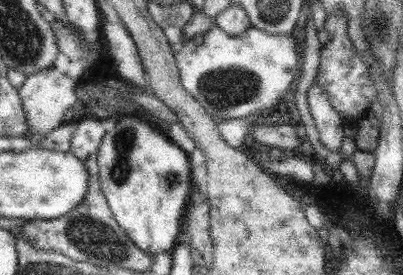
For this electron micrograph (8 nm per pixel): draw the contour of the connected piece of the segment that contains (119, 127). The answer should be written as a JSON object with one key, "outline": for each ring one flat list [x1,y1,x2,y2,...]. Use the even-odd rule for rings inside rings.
{"outline":[[139,115,129,116,116,123,115,127,103,137,102,145,98,152,98,165,100,168,100,182,103,194,106,195,110,203,114,217,118,219,118,223,123,227,123,230,126,230,127,234,130,235,133,243,135,243,139,249,152,254,159,254,159,252,165,251,171,253,171,251,176,248,177,244,180,243,181,235,183,234,181,218,187,214,185,208,187,208,187,203,190,202,189,194,194,191,196,185,192,180,192,164,188,152,183,147,179,146,177,142,174,142,168,134,165,134,164,129,153,125,151,121,147,123,145,119,139,119]]}

